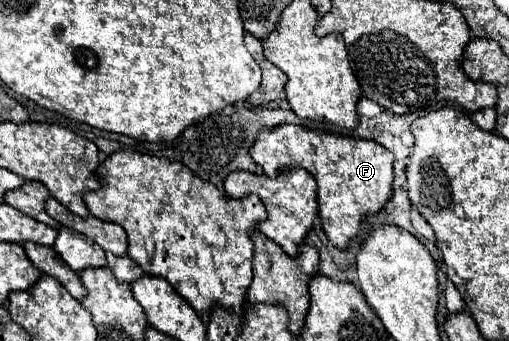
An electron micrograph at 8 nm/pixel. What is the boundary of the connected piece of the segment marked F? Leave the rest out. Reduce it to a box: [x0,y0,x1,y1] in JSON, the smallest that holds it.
[251,124,393,250]

